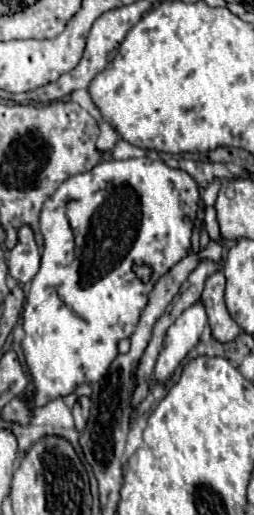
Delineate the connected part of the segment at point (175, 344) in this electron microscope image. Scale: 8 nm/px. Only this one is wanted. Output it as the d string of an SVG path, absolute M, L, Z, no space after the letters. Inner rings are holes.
M197 301L193 307L185 309L175 323L167 329L163 349L155 363L155 379L167 381L173 371L179 367L179 363L185 359L185 355L197 345L201 339L203 327L207 323L207 313L201 301Z

